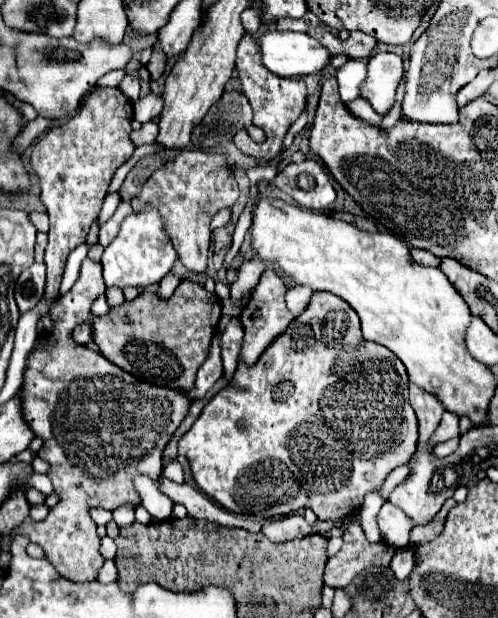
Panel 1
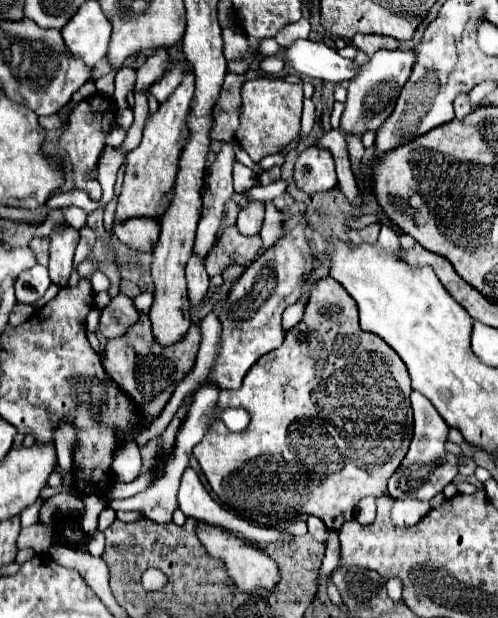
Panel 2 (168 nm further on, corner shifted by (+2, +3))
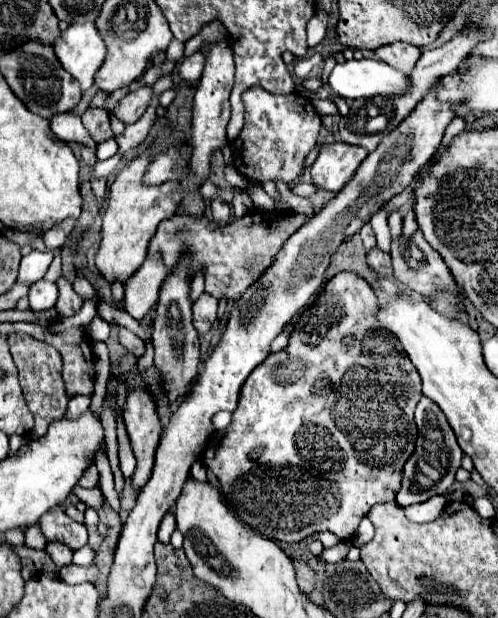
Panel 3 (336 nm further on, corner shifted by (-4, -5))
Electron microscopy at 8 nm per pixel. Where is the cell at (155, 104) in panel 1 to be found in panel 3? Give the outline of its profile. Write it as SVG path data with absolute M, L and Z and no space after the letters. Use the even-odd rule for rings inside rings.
M195 52L193 56L185 58L185 62L179 68L179 76L187 84L197 82L199 76L201 76L201 72L203 72L203 54L201 52Z

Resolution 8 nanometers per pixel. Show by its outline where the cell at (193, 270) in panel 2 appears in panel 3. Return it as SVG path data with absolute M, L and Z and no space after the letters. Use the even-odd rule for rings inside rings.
M203 292L193 302L193 326L197 328L199 336L203 336L211 328L215 318L217 318L217 300L213 296L207 296L207 292Z

